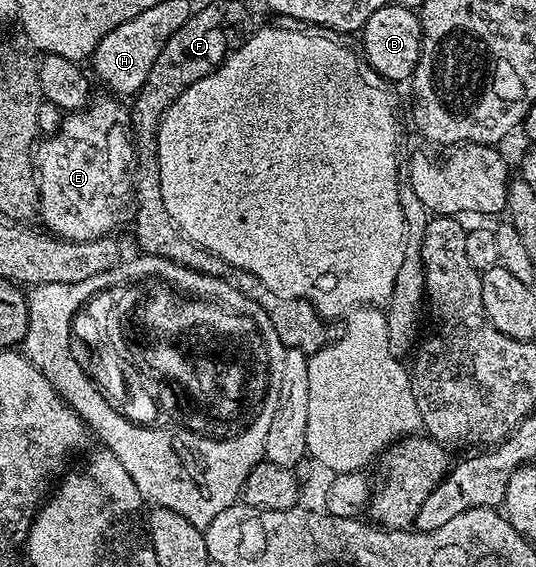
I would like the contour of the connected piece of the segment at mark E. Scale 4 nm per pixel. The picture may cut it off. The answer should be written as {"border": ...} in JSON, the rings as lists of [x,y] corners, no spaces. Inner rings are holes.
{"border":[[[114,96],[108,98],[95,97],[83,110],[76,110],[65,115],[62,127],[55,132],[51,138],[43,137],[37,143],[36,149],[32,155],[34,159],[34,168],[38,176],[38,212],[37,217],[42,218],[42,222],[47,231],[56,238],[62,238],[65,242],[91,242],[97,238],[105,238],[115,233],[114,229],[118,226],[118,213],[126,206],[126,201],[130,198],[130,185],[134,182],[134,146],[130,143],[132,139],[132,127],[130,125],[130,116],[127,107],[121,106],[119,99]]]}

